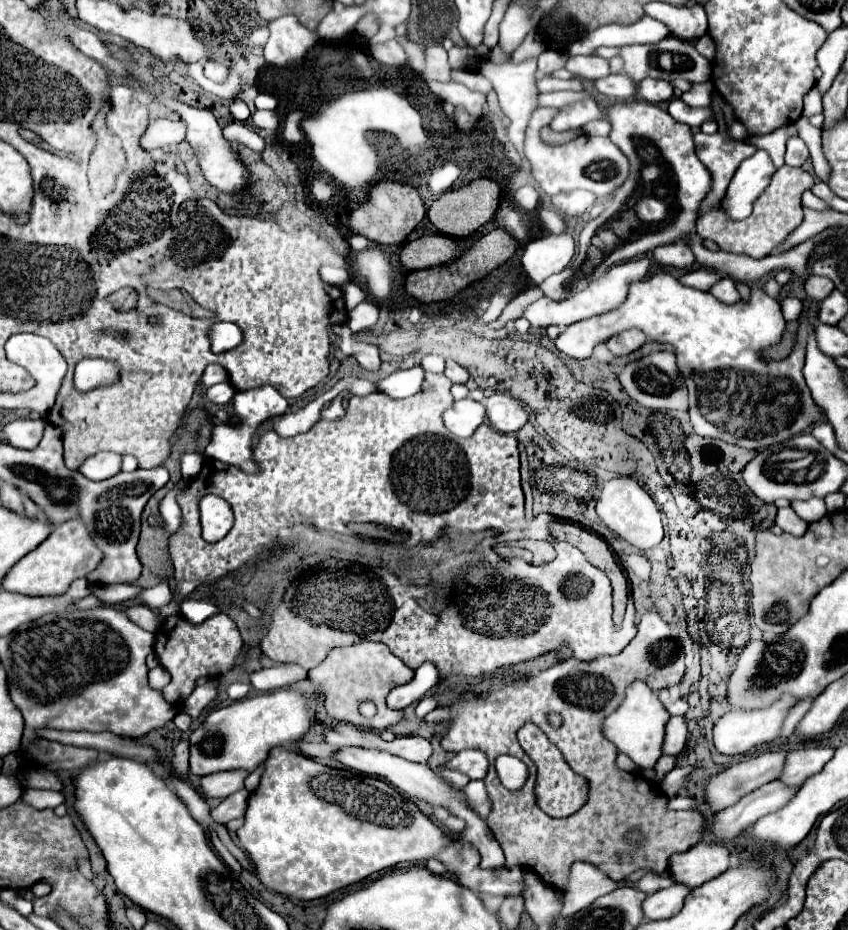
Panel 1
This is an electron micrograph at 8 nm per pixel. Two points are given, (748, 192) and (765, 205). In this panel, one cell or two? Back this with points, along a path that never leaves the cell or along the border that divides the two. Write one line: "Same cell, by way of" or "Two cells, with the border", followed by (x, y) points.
Two cells, with the border (721, 201), (726, 214), (731, 219), (746, 219), (752, 213), (753, 203), (757, 200), (757, 197), (771, 184), (771, 179), (777, 169)

